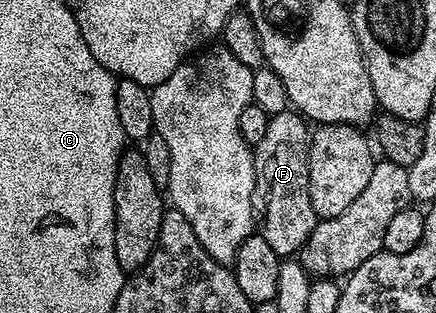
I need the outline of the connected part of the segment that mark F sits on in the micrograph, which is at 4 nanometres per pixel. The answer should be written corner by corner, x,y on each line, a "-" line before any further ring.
285,110
271,117
262,142
254,146
256,181
252,195
252,211
258,235
266,238
270,250
282,258
292,258
310,238
318,219
310,202
308,189
308,141
310,124
295,110

